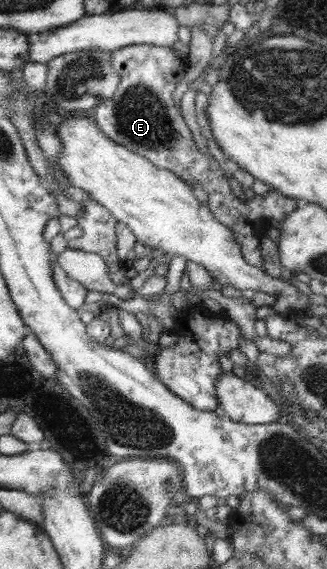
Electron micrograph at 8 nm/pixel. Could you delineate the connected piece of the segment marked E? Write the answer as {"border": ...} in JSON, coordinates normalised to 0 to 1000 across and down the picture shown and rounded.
{"border":[[[413,77],[339,90],[339,120],[358,127],[367,144],[339,170],[303,178],[281,190],[278,209],[327,243],[352,248],[352,253],[379,257],[398,267],[446,278],[468,292],[520,299],[569,322],[609,323],[621,330],[621,337],[633,341],[639,373],[670,392],[694,397],[694,402],[706,402],[706,415],[719,417],[719,424],[731,427],[731,438],[737,438],[737,448],[749,460],[780,469],[804,469],[804,457],[792,446],[792,422],[801,418],[801,411],[832,409],[823,387],[859,390],[890,369],[902,369],[902,350],[865,344],[835,329],[823,329],[807,341],[777,341],[768,350],[752,350],[743,355],[700,332],[694,315],[682,309],[682,299],[664,283],[639,271],[609,267],[609,260],[590,248],[584,228],[572,225],[547,188],[535,186],[523,170],[523,162],[535,158],[535,151],[547,148],[547,141],[560,137],[566,123],[572,123],[572,111],[566,100],[535,98],[529,86],[505,81]]]}

